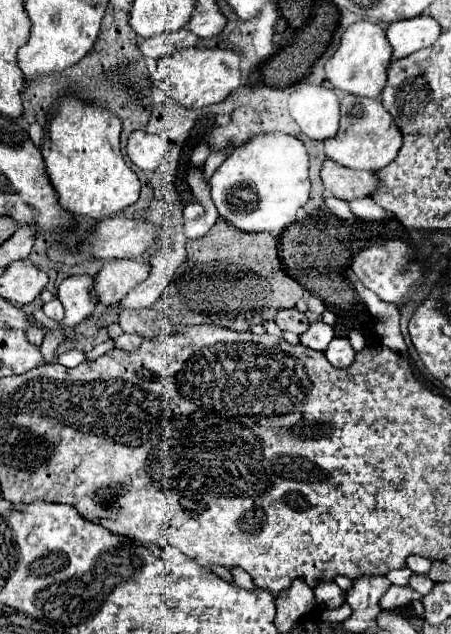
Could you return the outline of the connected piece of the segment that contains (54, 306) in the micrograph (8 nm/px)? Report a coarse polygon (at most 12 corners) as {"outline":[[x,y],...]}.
{"outline":[[55,298],[43,304],[43,312],[51,320],[63,320],[63,304]]}

